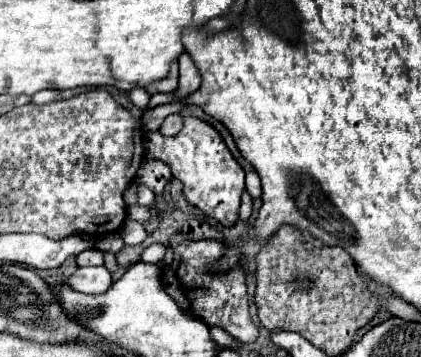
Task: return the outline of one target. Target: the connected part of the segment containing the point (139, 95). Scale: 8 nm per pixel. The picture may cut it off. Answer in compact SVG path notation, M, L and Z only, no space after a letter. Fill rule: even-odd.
M140 87L132 89L132 91L128 93L128 97L130 97L130 101L132 101L134 105L138 105L140 109L146 109L146 105L148 105L148 101L150 101L150 95L146 93L146 89L140 89Z

